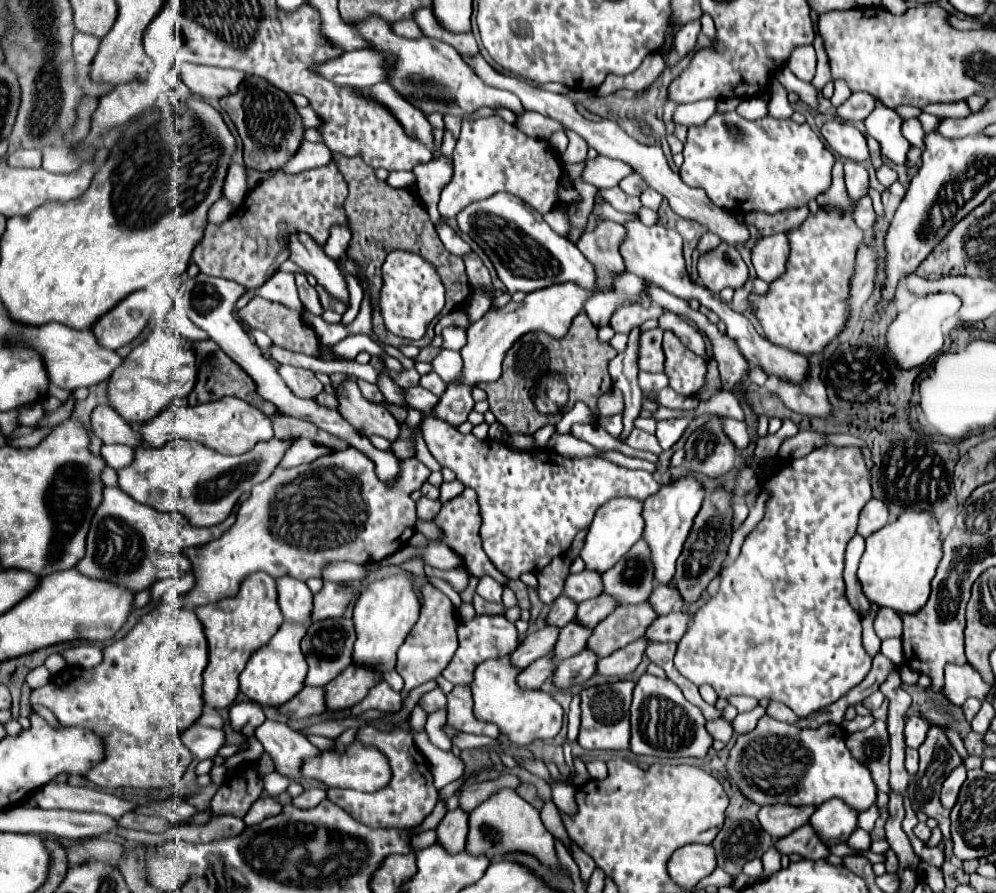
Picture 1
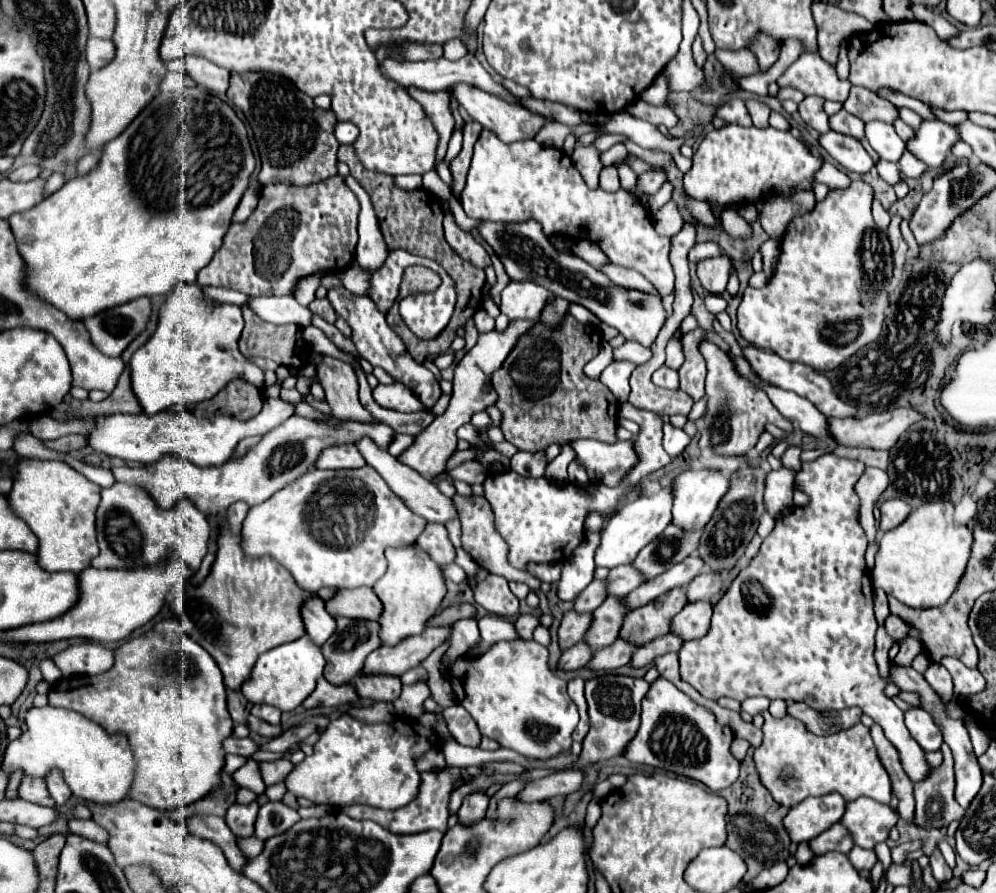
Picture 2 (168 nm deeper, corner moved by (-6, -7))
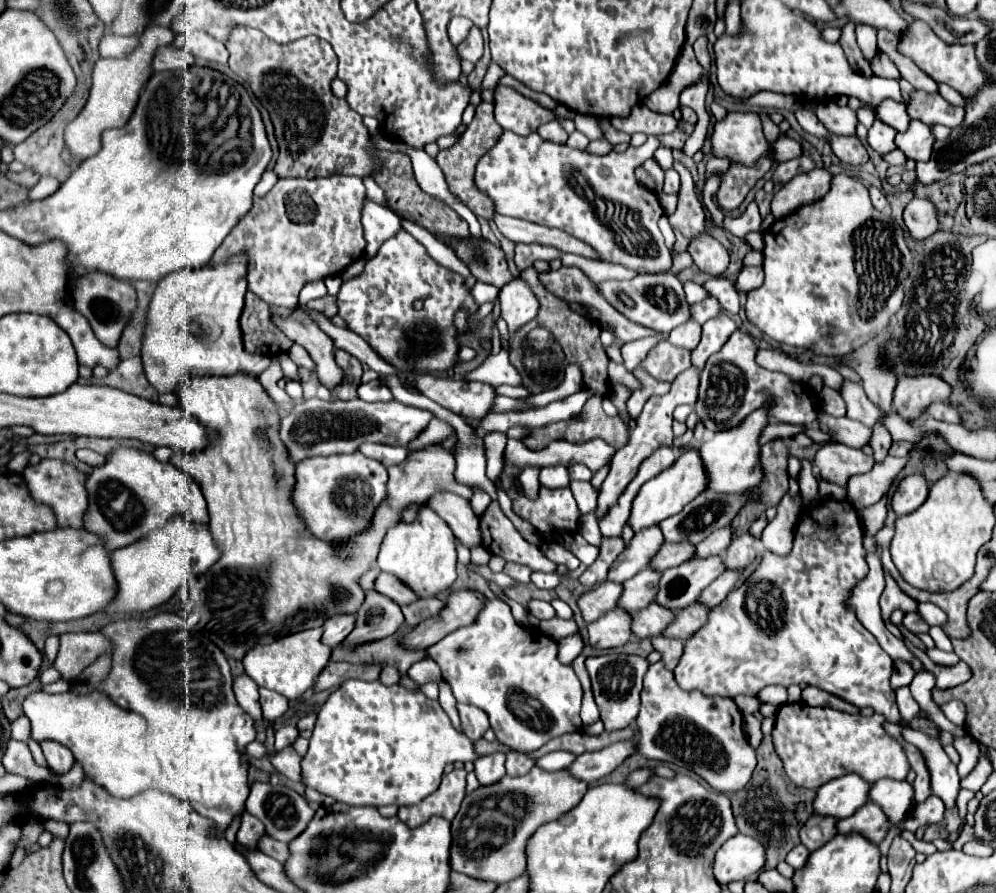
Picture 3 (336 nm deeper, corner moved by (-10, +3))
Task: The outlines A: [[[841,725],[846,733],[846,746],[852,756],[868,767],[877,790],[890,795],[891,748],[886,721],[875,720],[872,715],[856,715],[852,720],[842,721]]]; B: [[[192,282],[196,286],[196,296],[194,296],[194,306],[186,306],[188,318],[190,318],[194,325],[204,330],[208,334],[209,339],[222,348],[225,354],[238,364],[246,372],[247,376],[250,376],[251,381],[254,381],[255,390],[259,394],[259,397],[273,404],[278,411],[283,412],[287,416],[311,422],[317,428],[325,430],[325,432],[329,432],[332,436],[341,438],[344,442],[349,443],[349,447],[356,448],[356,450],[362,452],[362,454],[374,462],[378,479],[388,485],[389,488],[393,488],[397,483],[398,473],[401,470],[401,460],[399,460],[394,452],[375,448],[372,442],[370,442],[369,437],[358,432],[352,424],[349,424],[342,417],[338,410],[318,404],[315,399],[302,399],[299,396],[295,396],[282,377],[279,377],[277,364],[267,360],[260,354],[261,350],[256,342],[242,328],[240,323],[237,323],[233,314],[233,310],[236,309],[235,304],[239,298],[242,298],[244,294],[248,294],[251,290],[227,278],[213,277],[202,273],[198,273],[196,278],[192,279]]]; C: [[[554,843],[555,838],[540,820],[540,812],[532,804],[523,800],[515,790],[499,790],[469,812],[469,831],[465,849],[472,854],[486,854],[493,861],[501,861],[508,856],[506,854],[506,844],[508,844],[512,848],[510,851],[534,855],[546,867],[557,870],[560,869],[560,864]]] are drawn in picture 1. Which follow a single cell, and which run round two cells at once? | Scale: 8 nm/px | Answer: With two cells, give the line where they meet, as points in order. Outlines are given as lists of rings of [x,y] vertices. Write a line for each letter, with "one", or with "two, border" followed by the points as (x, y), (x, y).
A: two, border (875, 721), (865, 728), (846, 734)
B: one
C: one

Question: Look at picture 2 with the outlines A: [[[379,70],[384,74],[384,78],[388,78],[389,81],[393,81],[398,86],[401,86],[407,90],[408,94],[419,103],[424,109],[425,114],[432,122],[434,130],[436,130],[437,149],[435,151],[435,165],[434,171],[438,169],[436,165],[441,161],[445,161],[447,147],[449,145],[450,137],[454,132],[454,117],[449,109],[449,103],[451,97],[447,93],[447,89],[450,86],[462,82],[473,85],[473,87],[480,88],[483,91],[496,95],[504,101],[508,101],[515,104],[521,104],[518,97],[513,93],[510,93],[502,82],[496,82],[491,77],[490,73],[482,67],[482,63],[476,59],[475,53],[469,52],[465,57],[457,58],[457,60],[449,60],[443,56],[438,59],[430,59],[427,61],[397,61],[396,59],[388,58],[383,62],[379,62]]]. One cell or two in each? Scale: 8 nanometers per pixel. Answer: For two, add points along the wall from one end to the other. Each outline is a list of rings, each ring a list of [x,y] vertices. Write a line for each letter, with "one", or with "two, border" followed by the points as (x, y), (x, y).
A: two, border (406, 89), (417, 87), (426, 90), (446, 90)

